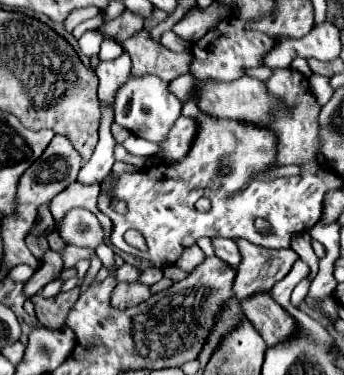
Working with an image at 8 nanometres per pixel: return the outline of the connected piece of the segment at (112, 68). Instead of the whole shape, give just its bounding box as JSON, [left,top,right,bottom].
[97,52,131,108]

